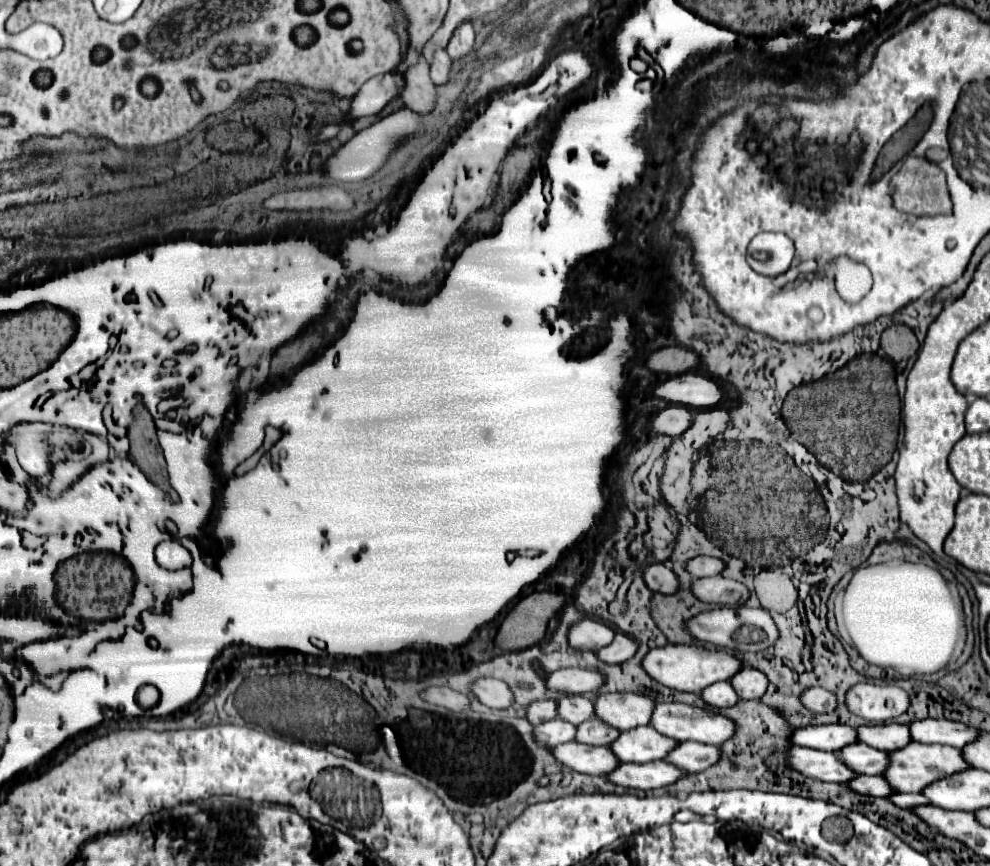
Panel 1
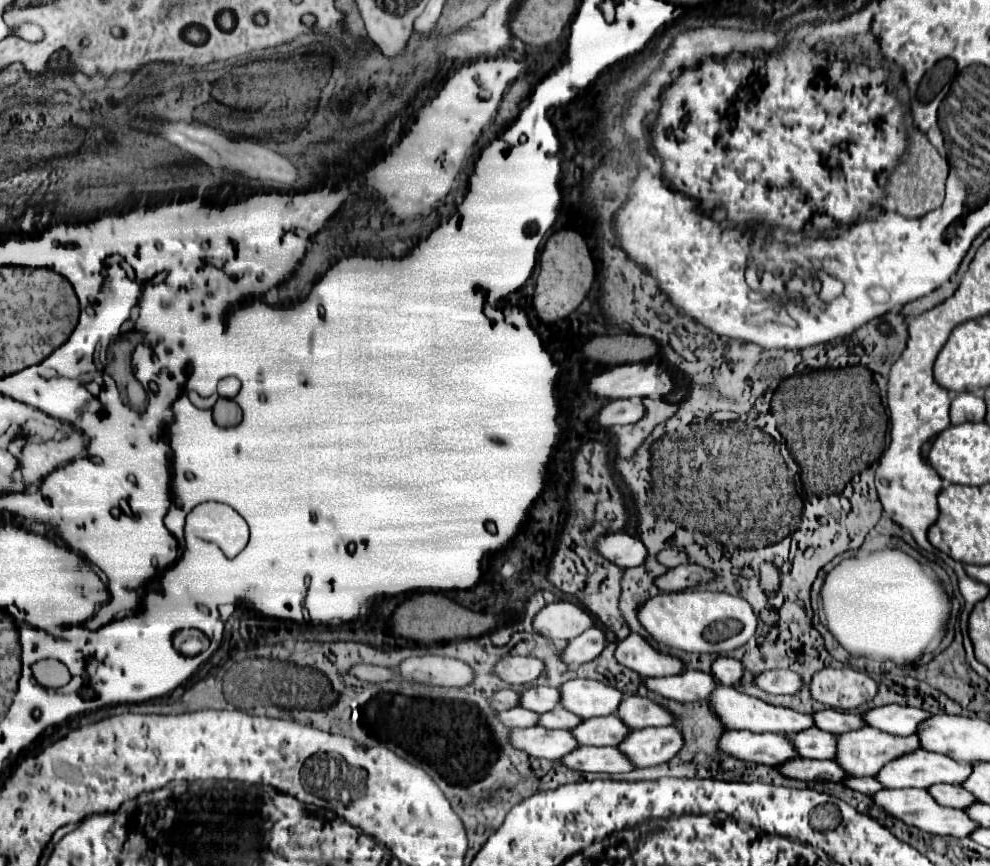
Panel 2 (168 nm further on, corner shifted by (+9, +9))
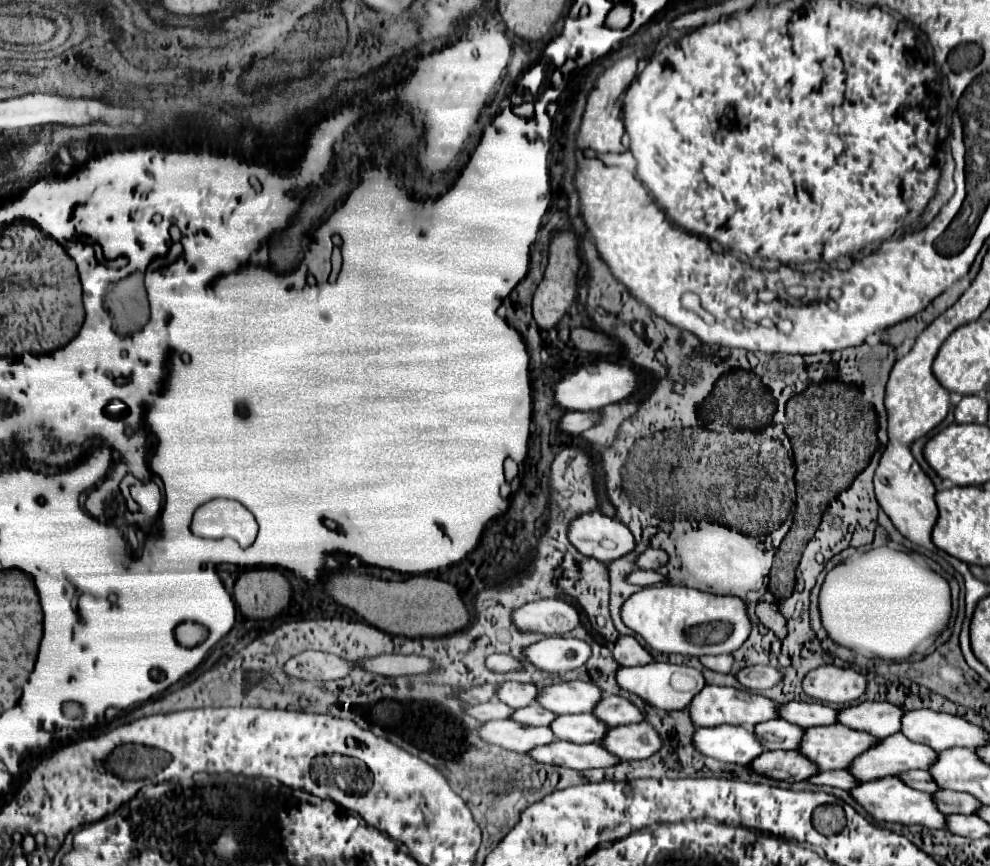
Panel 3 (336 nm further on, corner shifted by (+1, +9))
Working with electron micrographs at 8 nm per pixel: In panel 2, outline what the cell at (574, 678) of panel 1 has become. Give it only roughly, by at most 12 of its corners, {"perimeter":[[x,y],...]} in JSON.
{"perimeter":[[506,656],[496,674],[512,686],[526,686],[544,672],[538,658]]}

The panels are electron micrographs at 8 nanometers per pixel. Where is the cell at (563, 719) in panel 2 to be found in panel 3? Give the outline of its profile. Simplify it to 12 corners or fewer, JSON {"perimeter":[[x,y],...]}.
{"perimeter":[[538,704],[516,708],[510,718],[520,724],[548,726],[554,712]]}

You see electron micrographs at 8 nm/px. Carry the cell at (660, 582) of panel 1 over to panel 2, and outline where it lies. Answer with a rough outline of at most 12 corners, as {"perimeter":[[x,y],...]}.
{"perimeter":[[632,534],[598,540],[604,558],[620,568],[642,566],[646,546]]}

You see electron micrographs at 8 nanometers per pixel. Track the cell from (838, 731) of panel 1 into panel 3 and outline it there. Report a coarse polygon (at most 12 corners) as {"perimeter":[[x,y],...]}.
{"perimeter":[[704,686],[688,704],[694,726],[752,728],[774,720],[762,694]]}

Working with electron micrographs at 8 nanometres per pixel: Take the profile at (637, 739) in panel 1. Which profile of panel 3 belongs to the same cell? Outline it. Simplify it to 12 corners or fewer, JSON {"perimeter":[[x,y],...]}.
{"perimeter":[[592,714],[556,716],[550,724],[558,740],[600,742],[606,724]]}

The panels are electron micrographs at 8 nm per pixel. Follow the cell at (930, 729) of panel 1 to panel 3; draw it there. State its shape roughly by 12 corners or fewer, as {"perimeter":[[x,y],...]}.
{"perimeter":[[890,702],[838,710],[848,728],[886,738],[898,732],[902,710]]}

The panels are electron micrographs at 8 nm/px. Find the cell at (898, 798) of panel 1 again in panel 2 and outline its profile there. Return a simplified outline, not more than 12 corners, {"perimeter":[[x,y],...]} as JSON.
{"perimeter":[[854,778],[844,784],[862,794],[874,796],[884,788],[876,778]]}

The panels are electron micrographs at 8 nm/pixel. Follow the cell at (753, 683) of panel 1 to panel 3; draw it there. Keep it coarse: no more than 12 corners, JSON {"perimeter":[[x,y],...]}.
{"perimeter":[[700,656],[704,668],[732,672],[732,656]]}

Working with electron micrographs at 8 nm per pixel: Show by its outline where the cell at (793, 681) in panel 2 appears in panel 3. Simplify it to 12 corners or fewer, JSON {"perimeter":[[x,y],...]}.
{"perimeter":[[748,666],[734,678],[748,690],[778,684],[782,674],[772,666]]}

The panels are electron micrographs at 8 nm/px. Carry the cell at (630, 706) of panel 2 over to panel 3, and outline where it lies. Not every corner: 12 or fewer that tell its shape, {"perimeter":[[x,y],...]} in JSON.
{"perimeter":[[622,696],[600,698],[592,714],[610,728],[644,720]]}

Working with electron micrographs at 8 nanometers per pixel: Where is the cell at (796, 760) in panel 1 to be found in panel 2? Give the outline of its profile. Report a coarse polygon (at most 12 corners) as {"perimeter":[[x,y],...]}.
{"perimeter":[[728,730],[720,748],[746,762],[800,758],[784,734]]}

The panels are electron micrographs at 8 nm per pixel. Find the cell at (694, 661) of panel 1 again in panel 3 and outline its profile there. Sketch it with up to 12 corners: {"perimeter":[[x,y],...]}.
{"perimeter":[[618,636],[612,656],[620,666],[652,660],[634,636]]}

